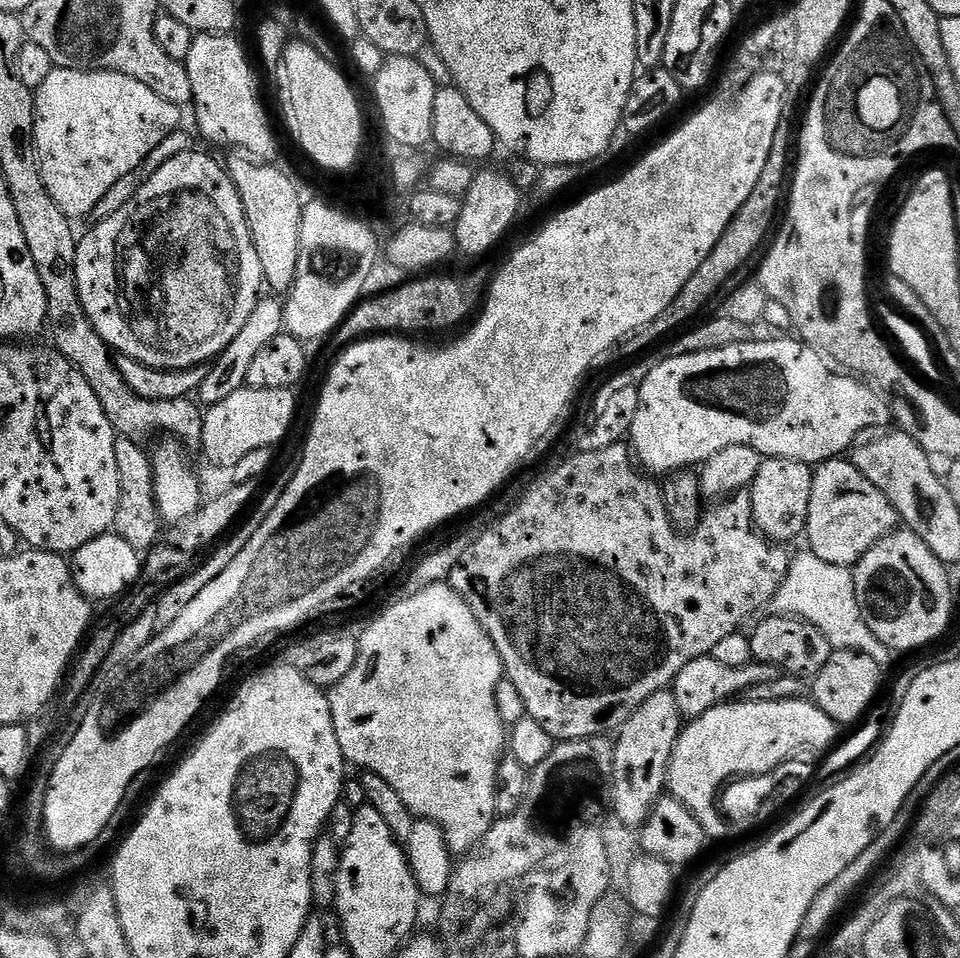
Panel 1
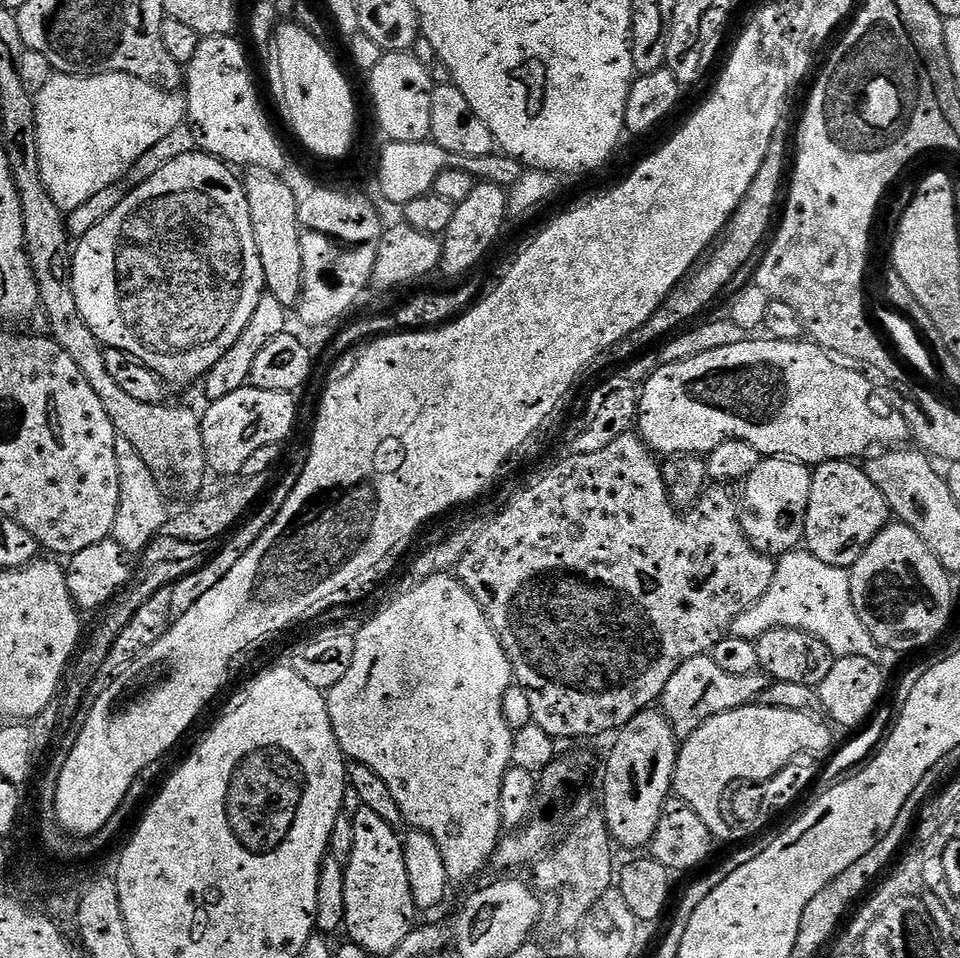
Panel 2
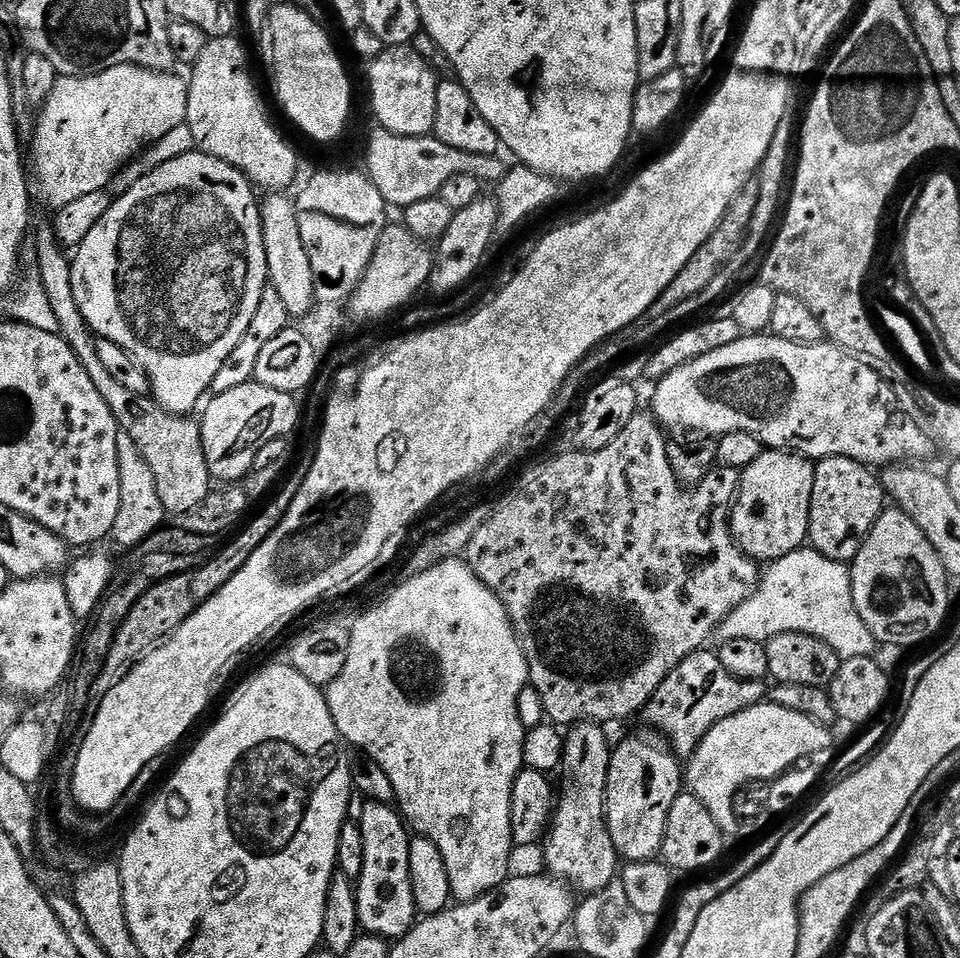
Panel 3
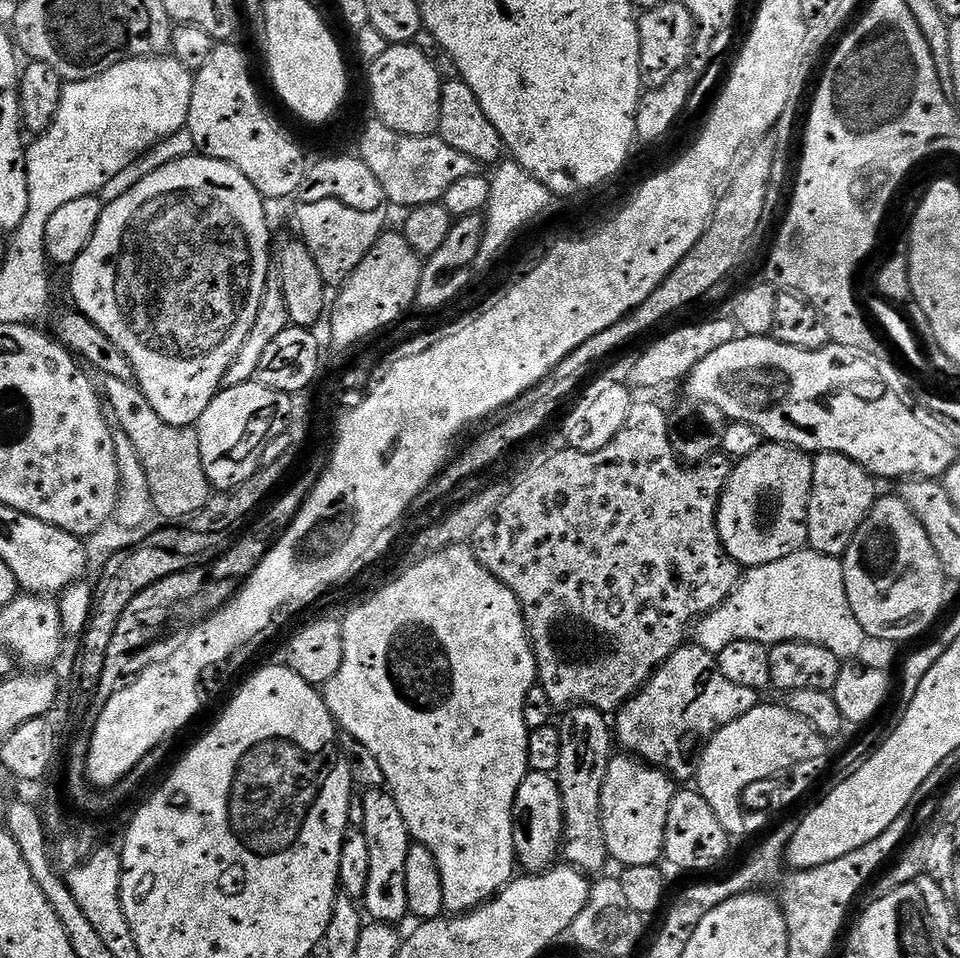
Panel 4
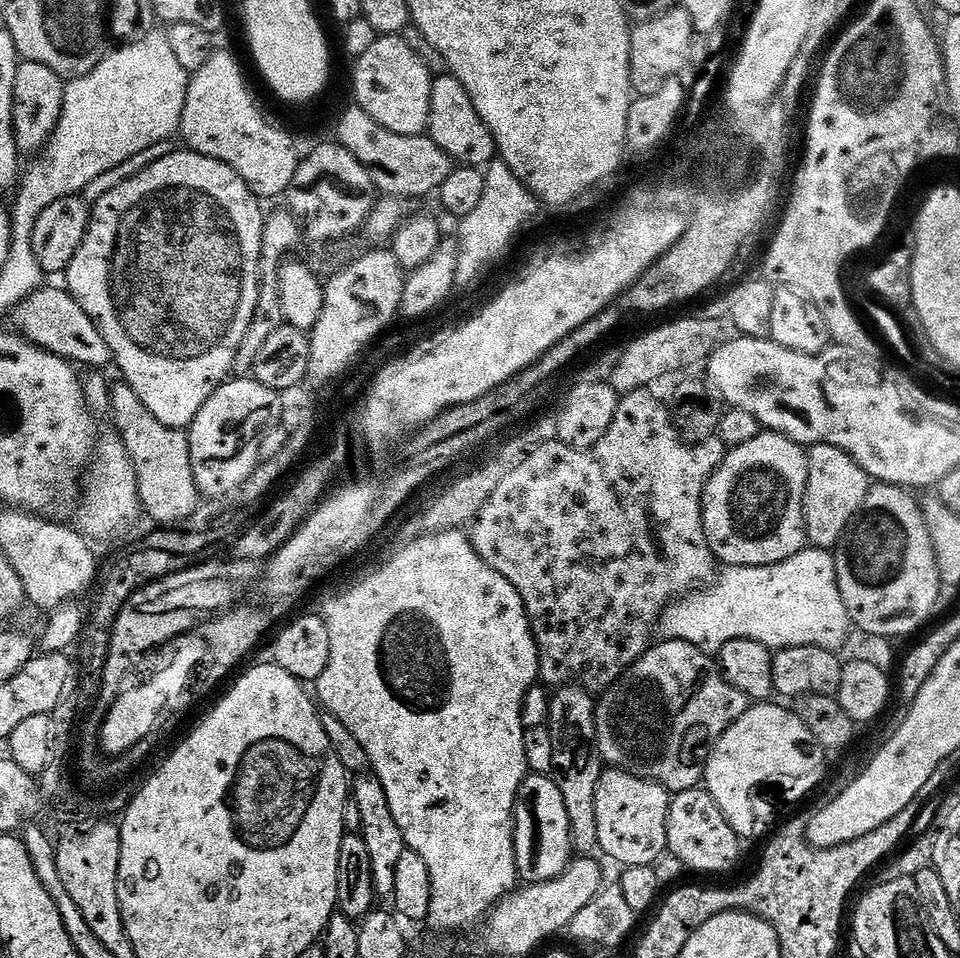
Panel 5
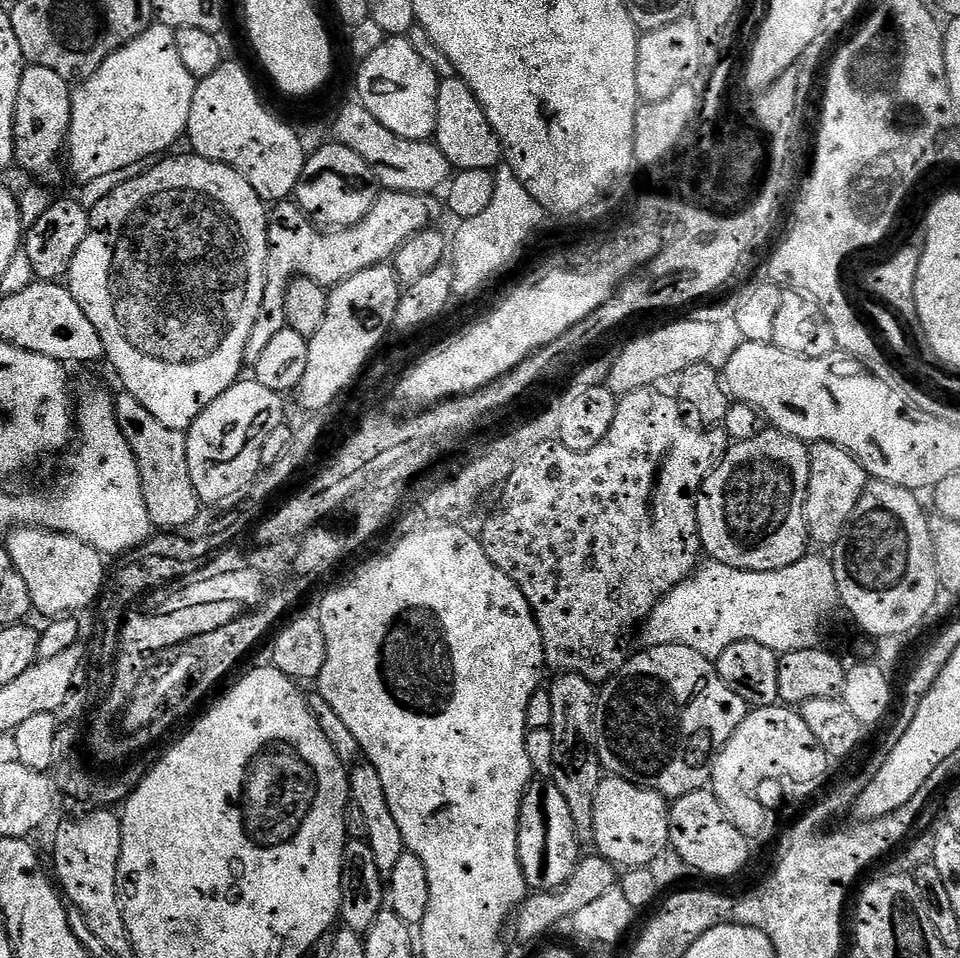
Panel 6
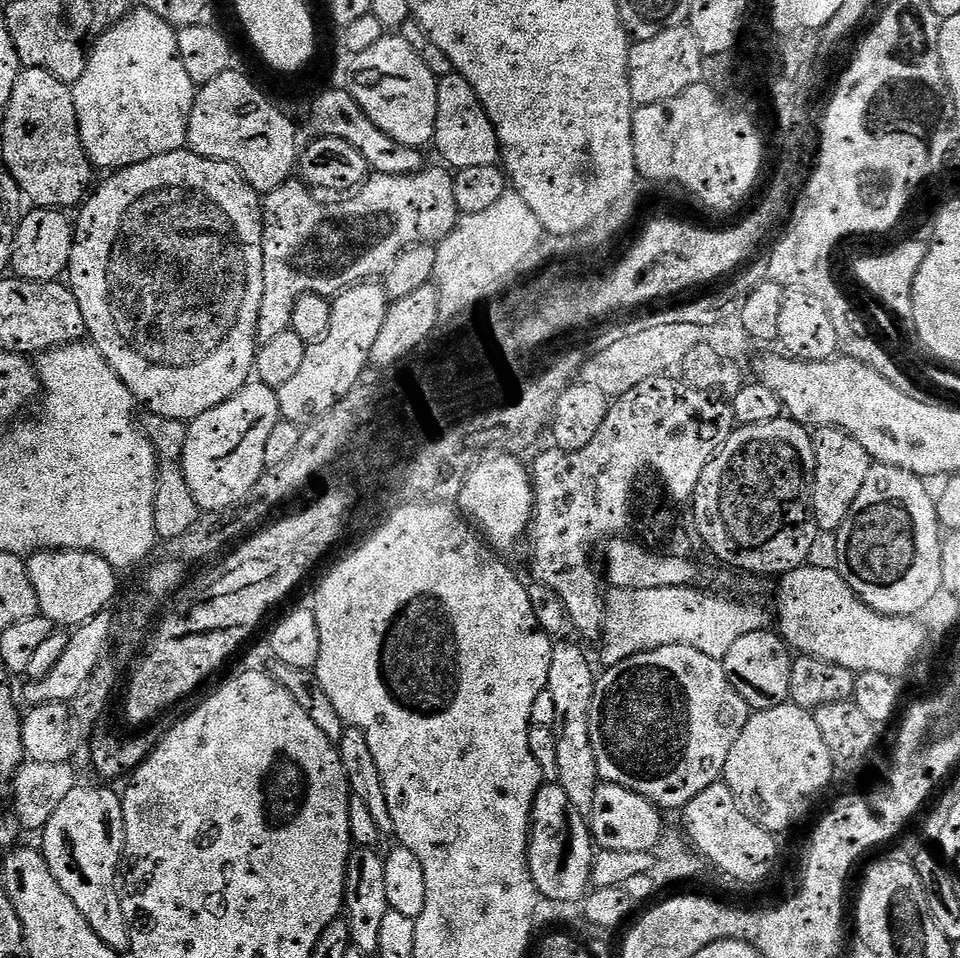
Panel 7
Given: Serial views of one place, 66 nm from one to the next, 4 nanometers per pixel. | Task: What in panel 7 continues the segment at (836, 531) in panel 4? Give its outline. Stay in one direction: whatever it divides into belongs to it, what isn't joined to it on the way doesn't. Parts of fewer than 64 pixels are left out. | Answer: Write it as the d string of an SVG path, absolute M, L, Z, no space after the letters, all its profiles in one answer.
M822 428L812 437L814 464L810 469L810 516L815 527L829 534L835 533L850 514L862 482L872 469L873 459L858 446L858 442L841 428Z

